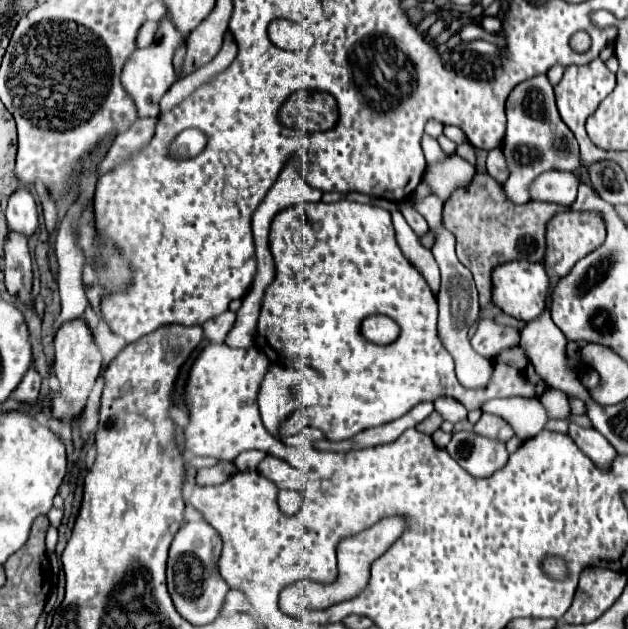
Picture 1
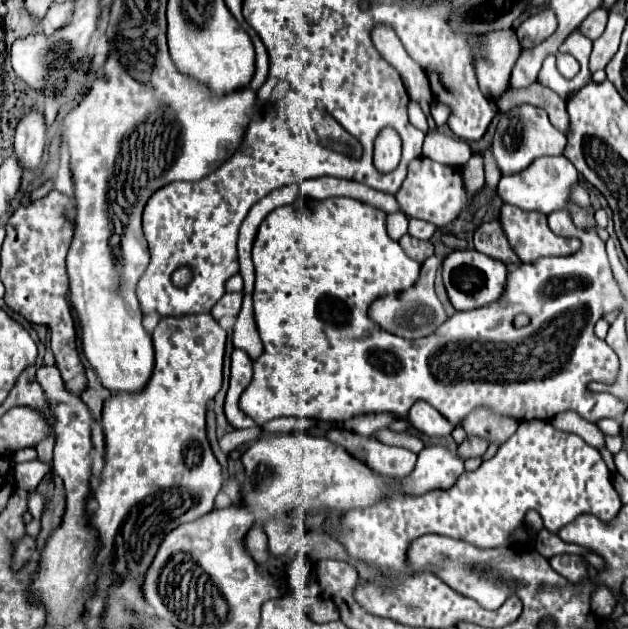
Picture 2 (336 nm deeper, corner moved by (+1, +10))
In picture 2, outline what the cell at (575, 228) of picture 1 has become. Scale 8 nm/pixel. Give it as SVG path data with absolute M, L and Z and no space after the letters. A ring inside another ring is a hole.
M504 203L498 215L498 221L502 223L502 231L510 243L510 247L514 249L514 253L518 253L522 263L528 261L536 261L538 257L552 257L552 255L572 255L580 249L580 241L578 239L566 239L566 237L558 237L550 231L548 223L546 223L546 215L542 213L528 213L522 211L514 205Z

